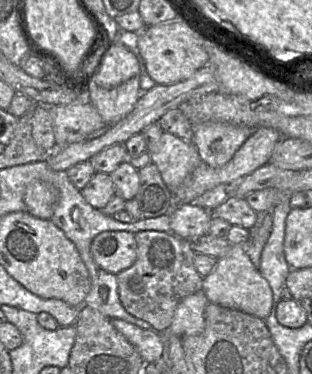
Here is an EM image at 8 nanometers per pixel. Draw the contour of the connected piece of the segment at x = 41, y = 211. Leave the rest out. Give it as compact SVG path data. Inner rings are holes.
M33 180L24 194L26 211L40 219L51 219L60 199L60 191L50 182Z

